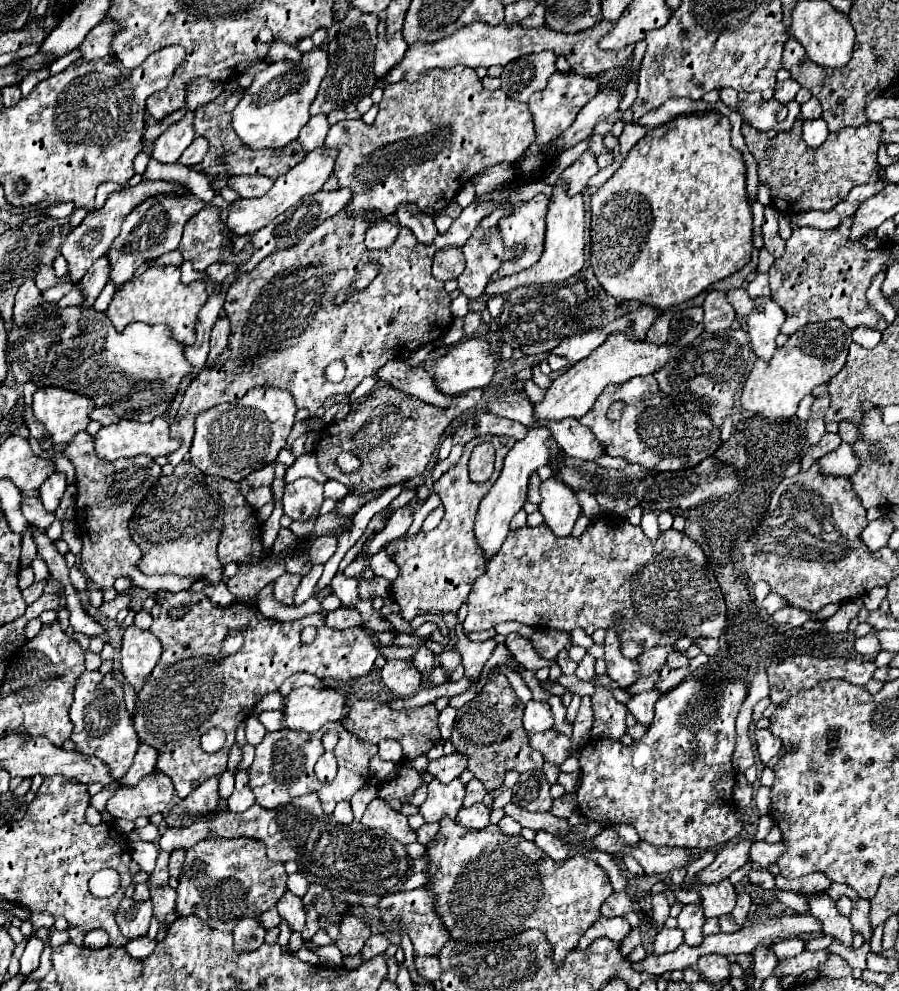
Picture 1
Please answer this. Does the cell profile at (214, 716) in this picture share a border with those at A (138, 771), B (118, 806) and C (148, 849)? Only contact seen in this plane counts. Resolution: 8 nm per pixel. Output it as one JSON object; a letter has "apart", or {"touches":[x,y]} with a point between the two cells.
{"A":{"touches":[153,748]},"B":{"touches":[168,777]},"C":"apart"}

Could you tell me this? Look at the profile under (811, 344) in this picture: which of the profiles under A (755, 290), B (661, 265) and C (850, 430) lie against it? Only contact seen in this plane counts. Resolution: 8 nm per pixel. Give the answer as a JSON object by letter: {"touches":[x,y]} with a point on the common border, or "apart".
{"A":"apart","B":"apart","C":"apart"}

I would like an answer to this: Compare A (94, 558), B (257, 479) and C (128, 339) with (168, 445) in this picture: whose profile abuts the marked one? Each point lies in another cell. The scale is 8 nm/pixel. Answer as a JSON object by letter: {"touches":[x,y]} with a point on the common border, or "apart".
{"A":{"touches":[119,457]},"B":"apart","C":{"touches":[142,421]}}

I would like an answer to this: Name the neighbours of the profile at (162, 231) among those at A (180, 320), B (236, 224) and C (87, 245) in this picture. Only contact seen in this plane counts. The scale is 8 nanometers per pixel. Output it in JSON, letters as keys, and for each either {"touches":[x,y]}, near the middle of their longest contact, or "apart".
{"A":{"touches":[124,282]},"B":"apart","C":{"touches":[135,207]}}

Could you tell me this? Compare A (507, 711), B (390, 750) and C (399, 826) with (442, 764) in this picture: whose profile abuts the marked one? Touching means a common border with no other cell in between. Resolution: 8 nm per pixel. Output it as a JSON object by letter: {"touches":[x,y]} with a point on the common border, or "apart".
{"A":{"touches":[464,755]},"B":"apart","C":"apart"}

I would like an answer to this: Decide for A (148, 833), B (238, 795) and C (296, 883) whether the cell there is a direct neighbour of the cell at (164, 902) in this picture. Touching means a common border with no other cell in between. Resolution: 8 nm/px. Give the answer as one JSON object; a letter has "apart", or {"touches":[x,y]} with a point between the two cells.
{"A":"apart","B":"apart","C":"apart"}

